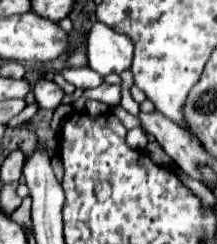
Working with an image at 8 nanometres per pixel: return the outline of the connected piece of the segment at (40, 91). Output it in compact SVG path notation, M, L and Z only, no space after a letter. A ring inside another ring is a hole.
M40 77L34 85L32 85L32 91L34 91L34 99L40 107L44 109L56 109L60 105L60 99L64 95L64 91L54 83L54 81L48 81L44 77Z

